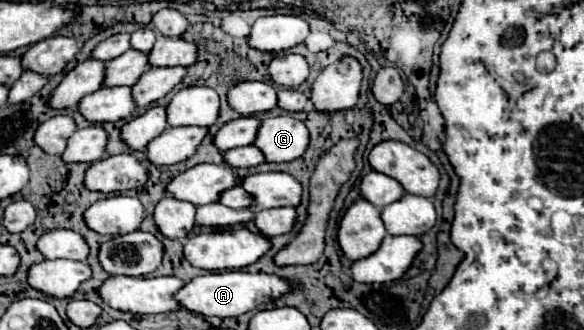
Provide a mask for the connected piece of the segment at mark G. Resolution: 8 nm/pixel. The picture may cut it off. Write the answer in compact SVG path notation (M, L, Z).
M277 116L263 120L255 146L263 150L269 162L291 162L305 154L309 146L309 130L305 122L293 116Z

